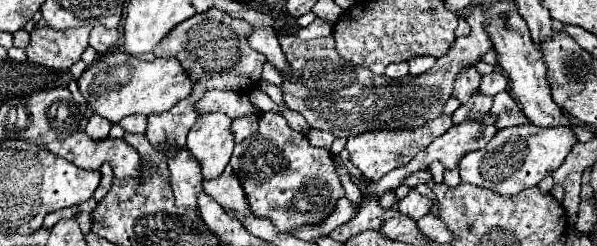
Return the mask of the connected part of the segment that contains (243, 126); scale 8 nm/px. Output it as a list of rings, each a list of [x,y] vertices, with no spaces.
[[[240,116],[238,120],[232,122],[232,132],[236,136],[236,142],[242,142],[256,130],[258,130],[258,116]]]

